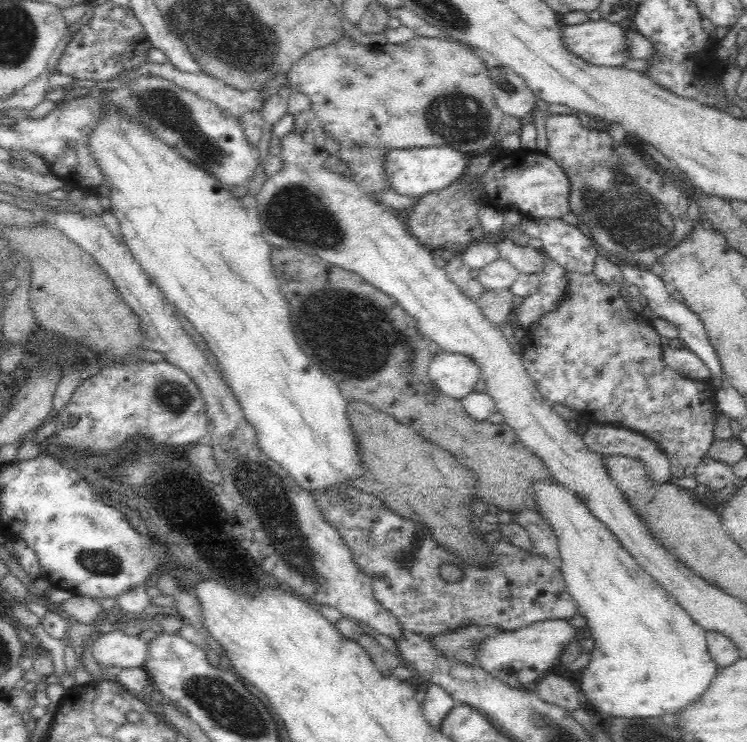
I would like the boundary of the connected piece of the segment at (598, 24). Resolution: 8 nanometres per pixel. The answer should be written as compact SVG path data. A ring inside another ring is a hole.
M605 19L564 26L563 44L593 66L622 67L631 60L626 31Z

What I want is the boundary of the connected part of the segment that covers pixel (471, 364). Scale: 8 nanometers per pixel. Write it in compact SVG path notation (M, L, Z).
M441 350L429 364L429 377L445 395L460 399L475 390L481 370L469 356Z

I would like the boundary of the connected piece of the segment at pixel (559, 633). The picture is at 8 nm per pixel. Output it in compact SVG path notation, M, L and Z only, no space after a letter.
M568 619L541 620L518 630L500 631L496 636L488 636L475 646L476 664L494 678L514 688L528 689L536 678L550 672L557 666L558 659L568 645L575 641L575 630Z

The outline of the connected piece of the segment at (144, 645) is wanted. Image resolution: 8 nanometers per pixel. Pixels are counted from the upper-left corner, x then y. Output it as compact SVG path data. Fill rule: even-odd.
M116 630L101 634L91 647L91 654L105 671L111 667L143 667L148 656L149 643L141 640L136 631Z

